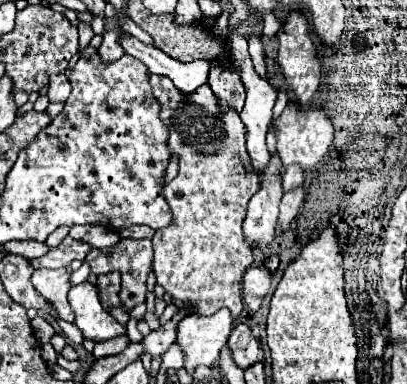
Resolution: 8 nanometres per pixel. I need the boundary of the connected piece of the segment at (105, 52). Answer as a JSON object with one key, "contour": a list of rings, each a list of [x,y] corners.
{"contour":[[[111,29],[103,33],[103,43],[99,47],[99,55],[103,63],[113,63],[119,59],[119,55],[123,55],[123,47],[117,43],[121,35],[123,35],[121,29]]]}

